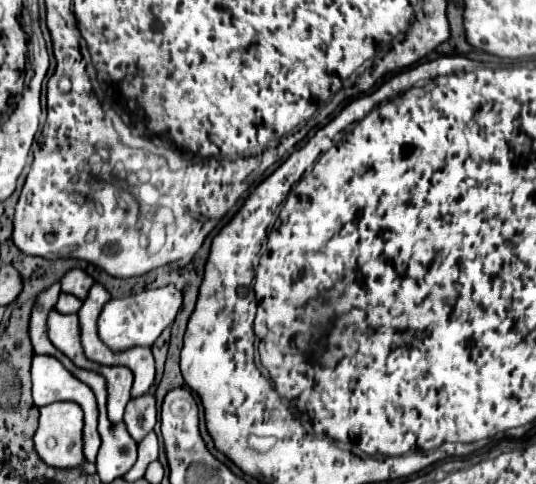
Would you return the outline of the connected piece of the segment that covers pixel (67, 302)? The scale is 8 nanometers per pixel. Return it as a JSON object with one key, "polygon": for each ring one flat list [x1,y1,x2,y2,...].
{"polygon":[[61,293,55,309,57,309,59,313,77,313,77,309,81,309,81,305,83,305,81,299,77,299,77,297,69,295,69,293]]}

